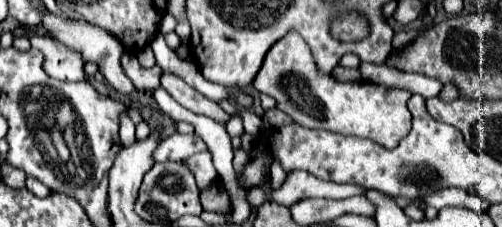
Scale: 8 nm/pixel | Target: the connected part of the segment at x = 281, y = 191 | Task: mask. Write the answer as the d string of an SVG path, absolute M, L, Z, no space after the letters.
M291 171L287 173L283 185L269 194L270 199L275 199L281 205L295 205L301 199L309 197L329 197L329 199L347 199L353 195L361 195L363 187L349 185L349 183L333 183L313 177L307 171Z

